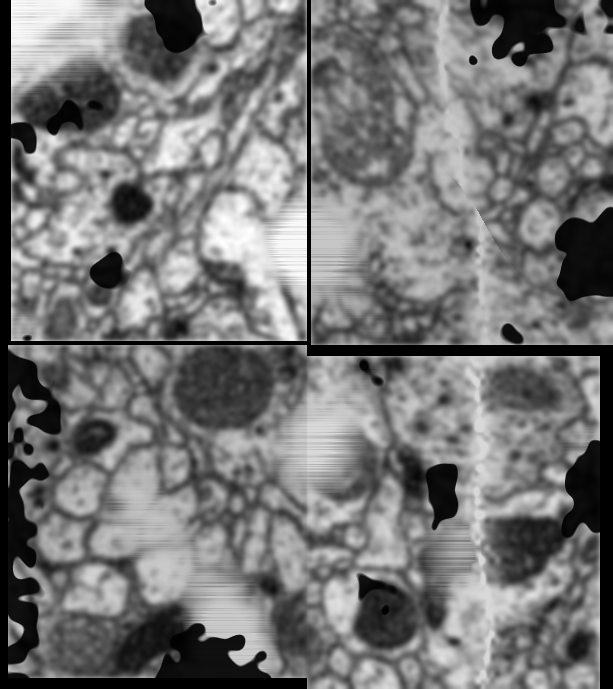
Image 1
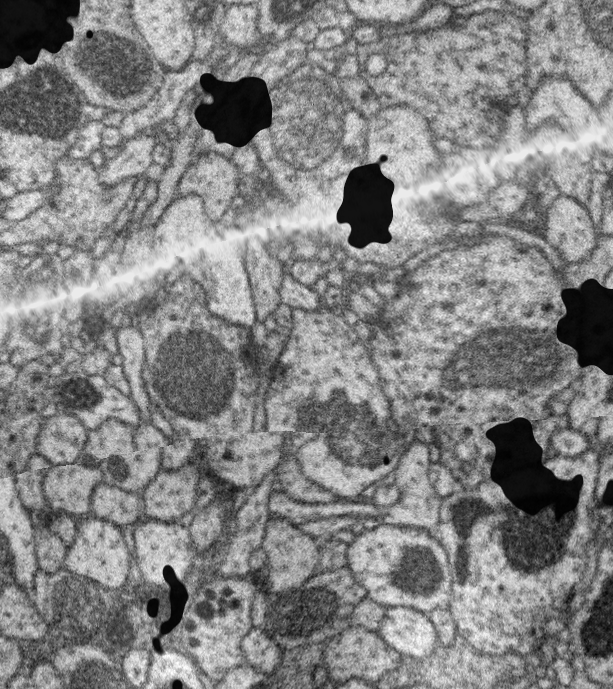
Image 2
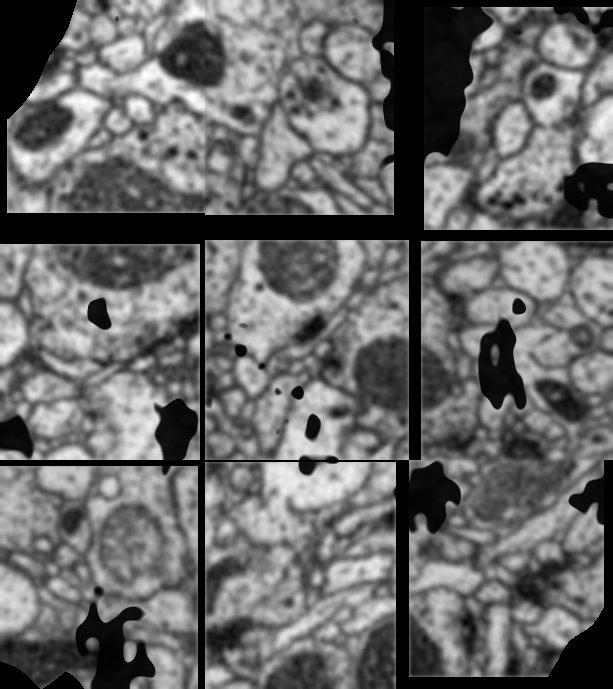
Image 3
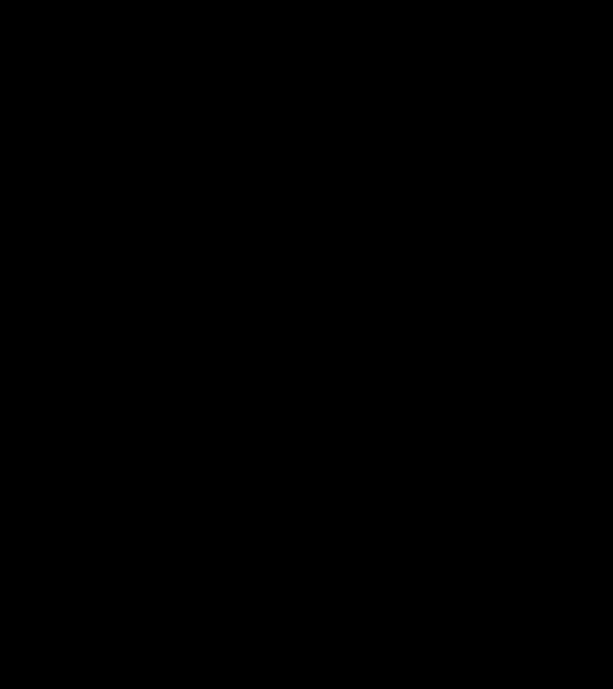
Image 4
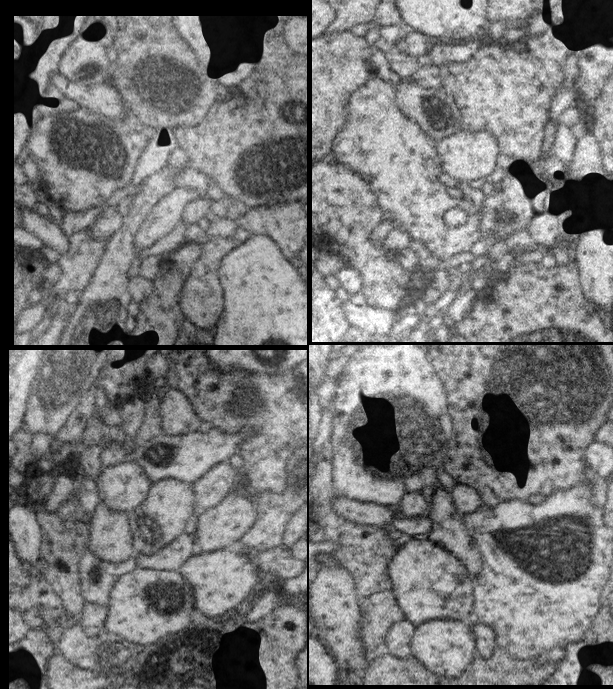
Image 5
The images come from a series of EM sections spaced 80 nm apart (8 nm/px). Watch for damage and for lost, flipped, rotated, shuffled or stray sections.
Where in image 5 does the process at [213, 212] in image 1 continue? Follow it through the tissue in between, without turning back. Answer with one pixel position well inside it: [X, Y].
[268, 335]

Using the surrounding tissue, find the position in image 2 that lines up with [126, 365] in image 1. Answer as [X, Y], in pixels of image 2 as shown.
[108, 337]

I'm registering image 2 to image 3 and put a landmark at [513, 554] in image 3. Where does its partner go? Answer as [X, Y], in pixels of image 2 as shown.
[4, 248]

